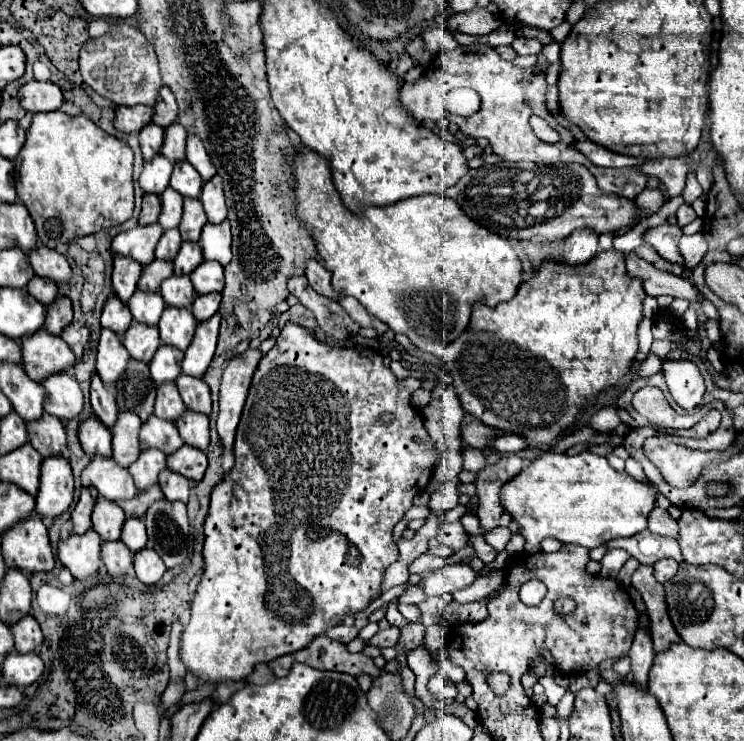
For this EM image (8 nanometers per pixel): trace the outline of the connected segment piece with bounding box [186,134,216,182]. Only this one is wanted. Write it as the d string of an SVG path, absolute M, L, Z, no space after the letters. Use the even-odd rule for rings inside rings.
M188 134L188 140L186 140L186 158L200 172L204 182L216 174L216 168L214 168L212 160L210 160L202 140L198 136L194 136L194 134Z

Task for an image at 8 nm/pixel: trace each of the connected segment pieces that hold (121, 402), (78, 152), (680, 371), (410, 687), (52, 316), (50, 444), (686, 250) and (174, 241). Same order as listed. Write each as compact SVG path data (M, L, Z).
M130 358L122 378L116 382L116 402L120 410L132 410L142 420L154 412L156 384L150 376L148 364Z
M32 80L20 88L18 98L20 106L34 114L34 120L28 128L26 144L14 160L16 190L36 224L40 242L56 248L58 242L68 244L80 236L126 222L134 210L134 156L130 146L106 134L84 114L68 116L60 112L62 90L52 82Z
M654 340L650 352L654 352L662 360L662 374L670 388L672 398L684 410L692 410L702 402L706 384L704 384L704 378L700 374L700 368L696 366L696 362L692 362L688 358L680 358L680 360L668 358L668 352L672 348L674 346L670 342Z
M406 654L399 655L398 657L396 657L396 660L398 660L402 664L401 676L403 678L402 683L405 688L405 691L409 696L414 696L415 675L407 665Z
M58 296L48 308L46 308L46 322L44 328L50 334L60 334L64 326L72 322L72 302L66 296Z
M44 412L42 418L26 422L26 428L30 444L42 456L56 456L66 452L66 430L56 416Z
M694 234L694 236L682 236L680 240L680 254L686 260L686 268L692 270L694 266L700 264L700 260L704 258L708 250L706 238L704 234Z
M172 228L172 230L164 232L160 242L158 242L158 246L156 246L156 258L160 258L160 260L174 260L174 256L180 250L180 244L182 244L182 238L180 238L178 228Z

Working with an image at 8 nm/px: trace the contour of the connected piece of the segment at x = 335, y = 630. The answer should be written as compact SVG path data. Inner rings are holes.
M340 624L340 626L332 626L324 632L328 638L332 640L338 640L338 642L344 642L348 644L350 640L354 640L358 636L358 628L356 626L350 626L350 624Z

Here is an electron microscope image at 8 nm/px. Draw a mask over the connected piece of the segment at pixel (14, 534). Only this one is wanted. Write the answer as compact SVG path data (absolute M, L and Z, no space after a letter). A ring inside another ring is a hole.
M32 510L26 518L6 530L2 536L2 556L6 566L20 568L24 572L50 572L54 568L54 556L48 540L48 530Z

